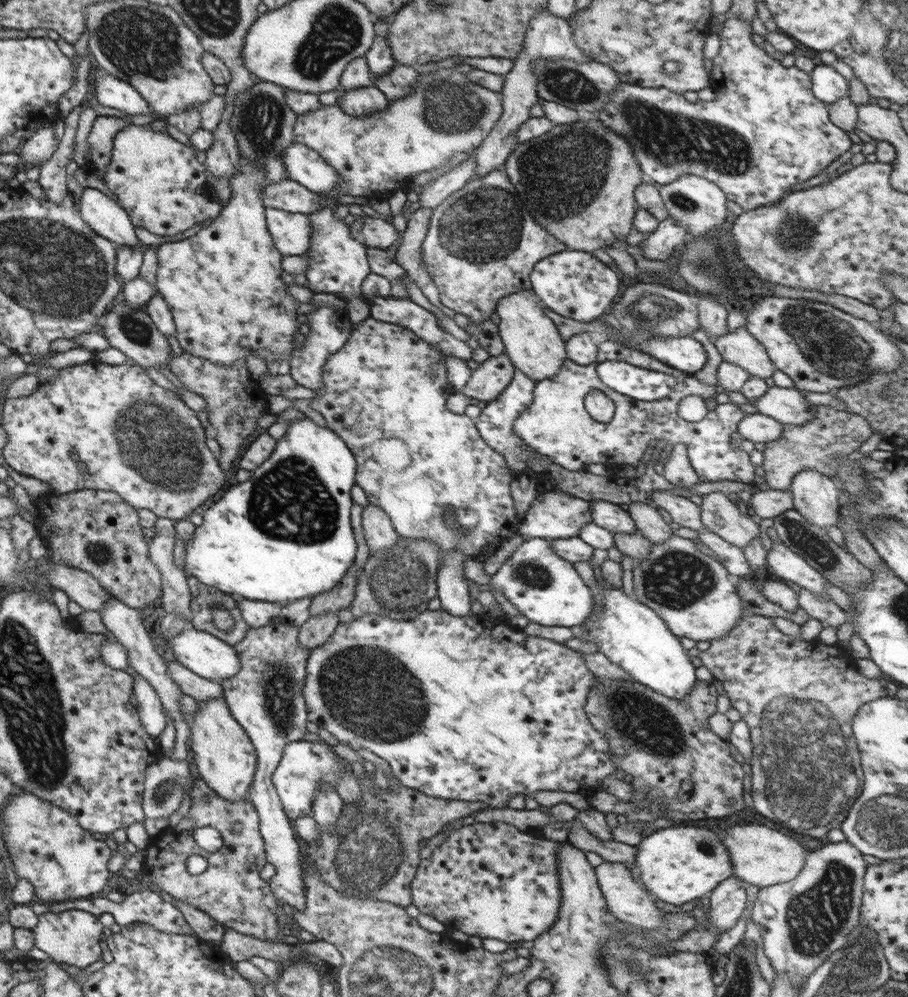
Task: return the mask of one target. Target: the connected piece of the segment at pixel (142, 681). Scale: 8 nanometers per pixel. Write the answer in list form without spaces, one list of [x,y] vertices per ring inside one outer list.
[[[135,672],[132,673],[132,677],[136,677],[134,693],[136,693],[136,700],[140,704],[140,722],[143,723],[148,736],[156,739],[166,728],[167,718],[163,712],[162,703],[156,690],[150,686],[150,682],[146,678]]]

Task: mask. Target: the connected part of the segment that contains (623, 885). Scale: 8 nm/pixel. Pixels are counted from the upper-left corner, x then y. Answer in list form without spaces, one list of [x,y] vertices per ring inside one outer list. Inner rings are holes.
[[[604,861],[594,870],[598,879],[598,885],[600,885],[600,891],[602,891],[606,901],[608,901],[610,915],[615,919],[638,929],[647,929],[648,931],[660,929],[665,924],[667,912],[662,910],[660,906],[656,906],[658,899],[646,887],[636,882],[632,872],[624,863]]]

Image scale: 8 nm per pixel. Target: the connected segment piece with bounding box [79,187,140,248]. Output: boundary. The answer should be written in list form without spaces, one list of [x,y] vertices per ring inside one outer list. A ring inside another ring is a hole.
[[[86,187],[80,200],[80,214],[96,234],[126,248],[139,248],[135,224],[120,204],[96,188]]]

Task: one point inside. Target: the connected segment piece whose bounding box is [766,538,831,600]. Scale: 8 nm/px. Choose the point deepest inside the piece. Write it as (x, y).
(785, 565)

